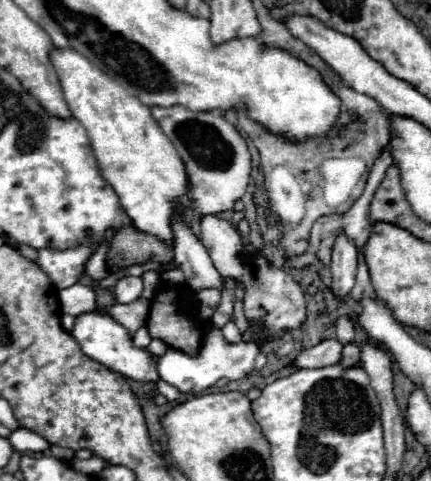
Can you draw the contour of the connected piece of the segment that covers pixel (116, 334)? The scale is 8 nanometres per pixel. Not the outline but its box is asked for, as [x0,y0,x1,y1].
[72,312,180,402]

